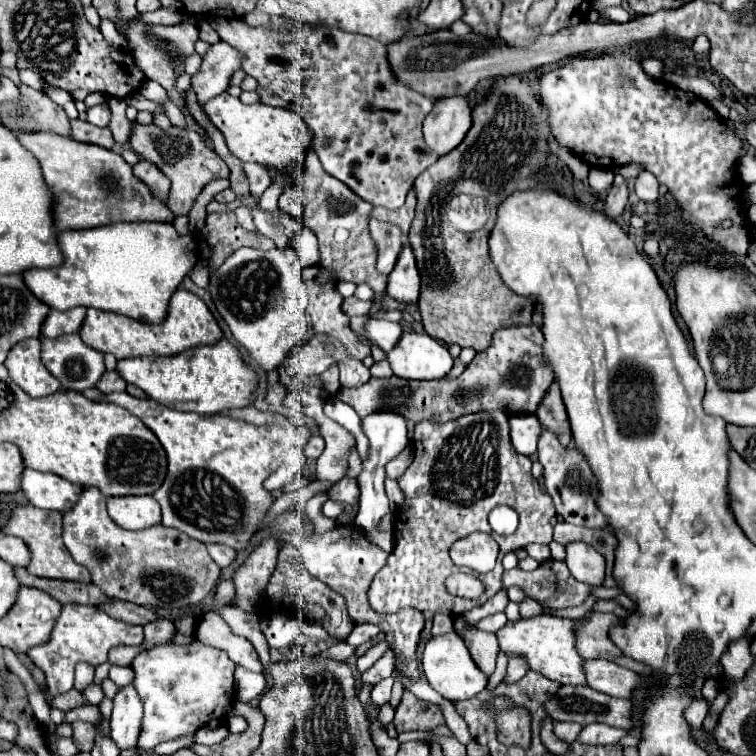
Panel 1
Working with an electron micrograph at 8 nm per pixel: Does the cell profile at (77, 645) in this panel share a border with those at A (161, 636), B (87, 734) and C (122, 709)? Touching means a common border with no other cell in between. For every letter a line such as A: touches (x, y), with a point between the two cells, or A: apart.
A: touches (143, 633)
B: apart
C: apart

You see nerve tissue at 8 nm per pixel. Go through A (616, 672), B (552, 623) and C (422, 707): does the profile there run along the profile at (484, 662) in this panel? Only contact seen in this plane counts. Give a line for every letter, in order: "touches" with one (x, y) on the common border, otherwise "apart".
A: apart
B: touches (496, 641)
C: apart

